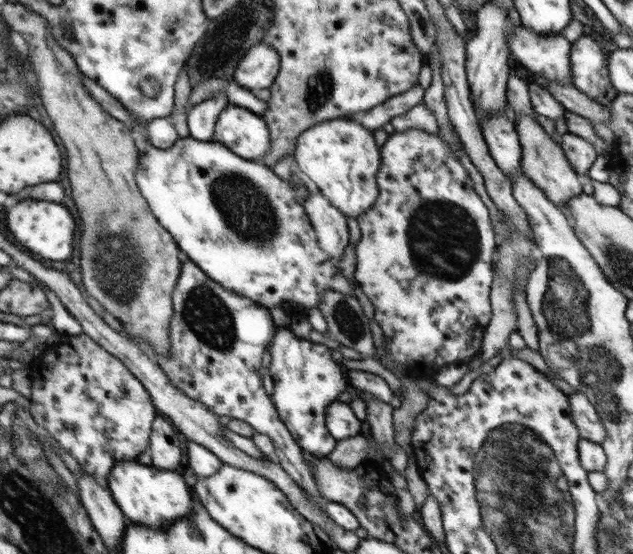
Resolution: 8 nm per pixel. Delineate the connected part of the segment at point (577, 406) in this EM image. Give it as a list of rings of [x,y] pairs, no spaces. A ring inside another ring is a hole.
[[[577,391],[569,395],[572,419],[579,431],[581,439],[601,444],[606,439],[606,432],[593,404],[588,402],[586,396]]]

